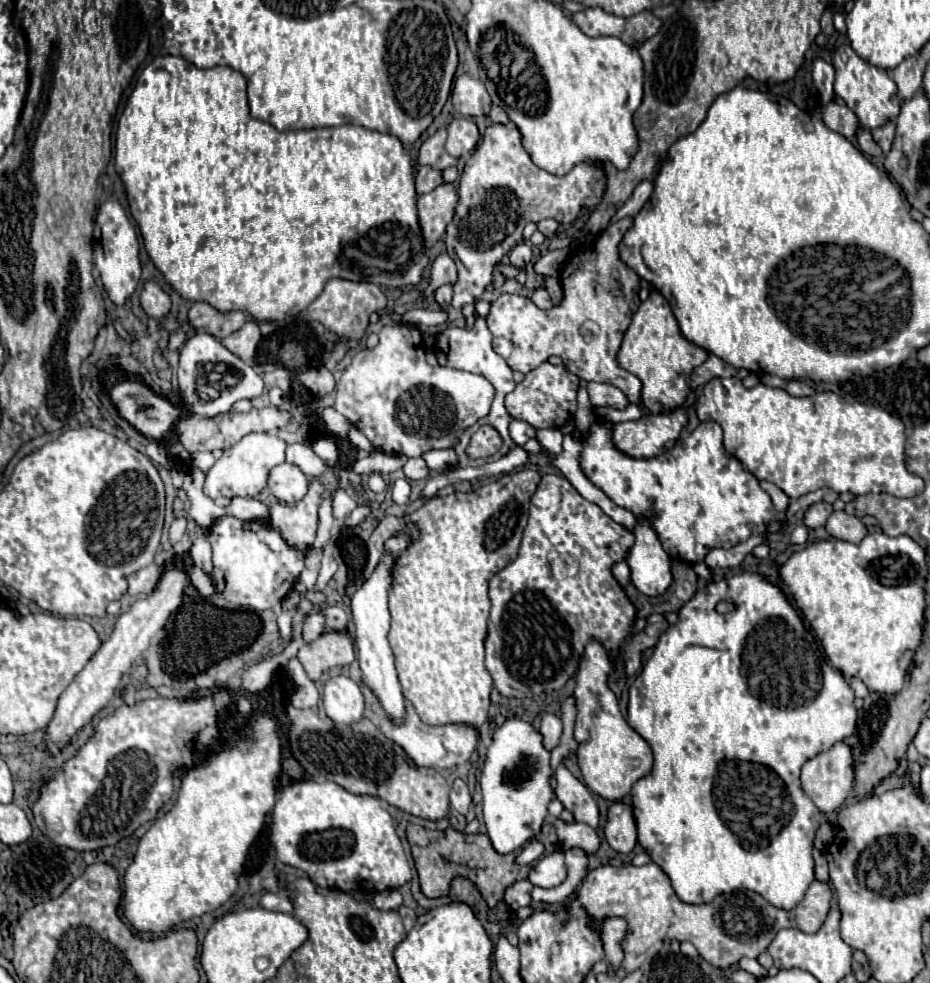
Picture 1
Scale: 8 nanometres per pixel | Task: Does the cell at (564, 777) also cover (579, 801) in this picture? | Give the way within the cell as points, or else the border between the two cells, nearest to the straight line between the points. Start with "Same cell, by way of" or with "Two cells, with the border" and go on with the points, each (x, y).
Same cell, by way of (578, 793)

